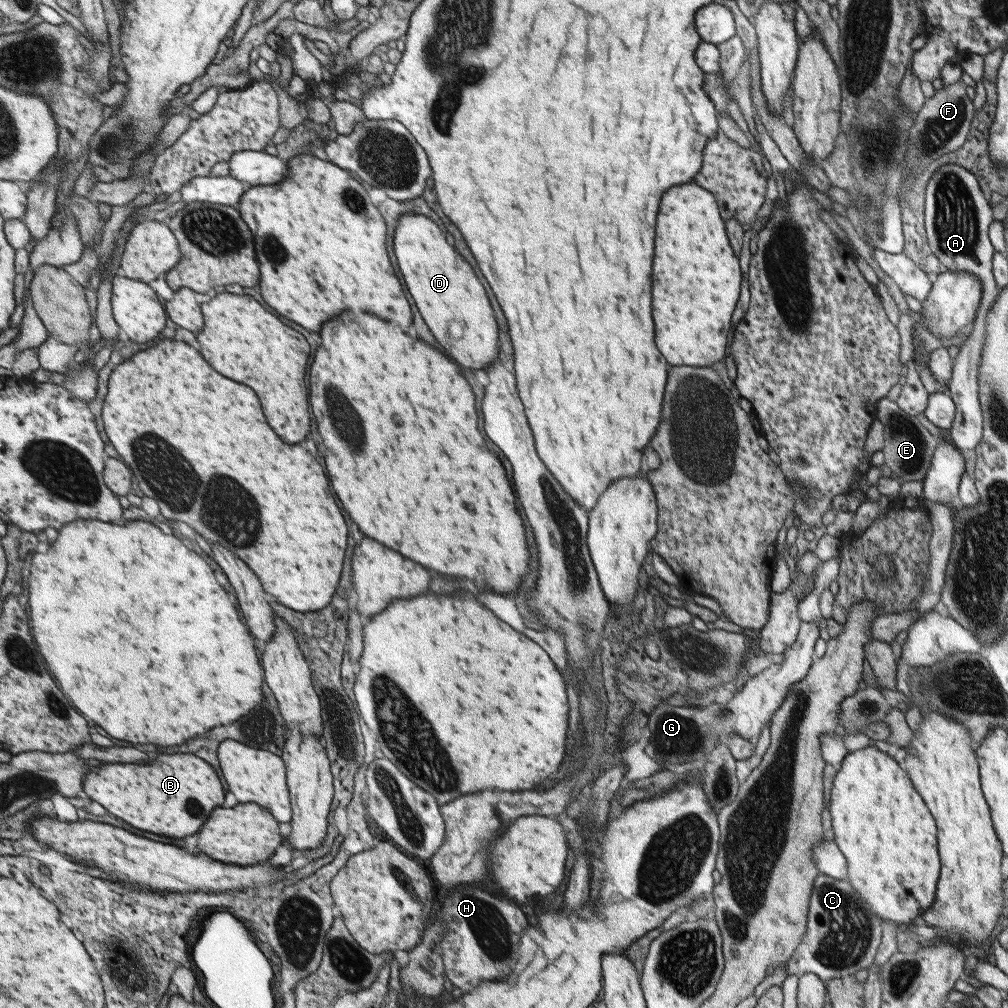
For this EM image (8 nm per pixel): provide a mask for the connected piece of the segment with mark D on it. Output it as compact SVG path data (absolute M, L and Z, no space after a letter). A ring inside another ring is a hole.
M403 214L397 220L399 222L395 226L395 236L393 236L393 254L399 264L397 270L401 272L401 276L405 276L405 288L409 288L409 294L413 296L413 302L415 302L423 322L427 324L429 332L441 344L441 348L445 350L445 354L451 360L457 360L457 364L461 364L463 368L473 368L473 370L485 368L487 364L491 364L497 358L499 340L497 340L497 326L495 326L491 306L487 302L487 296L485 296L477 276L473 274L469 264L453 250L453 246L449 246L445 242L443 234L429 218L417 216L417 214L415 216Z

